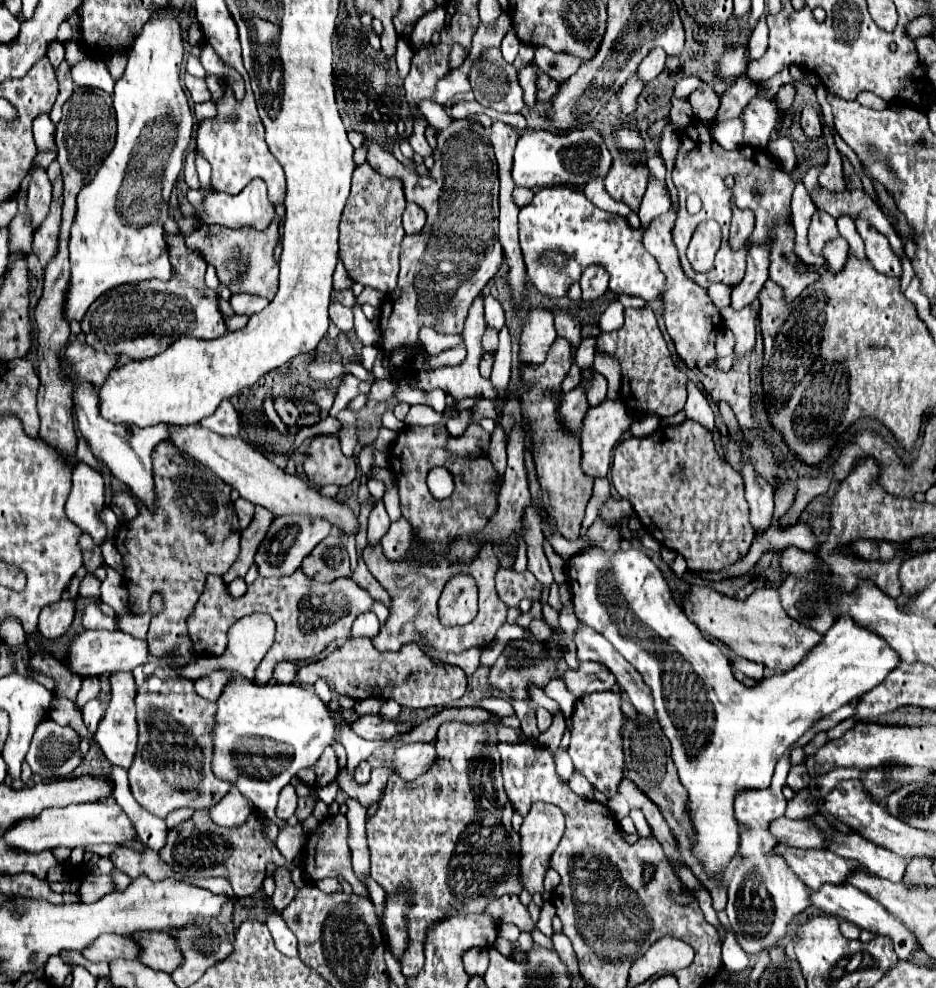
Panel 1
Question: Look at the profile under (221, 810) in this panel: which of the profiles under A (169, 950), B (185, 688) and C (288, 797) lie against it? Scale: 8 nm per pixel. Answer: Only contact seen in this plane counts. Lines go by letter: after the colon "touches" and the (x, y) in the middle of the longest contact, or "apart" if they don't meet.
A: apart
B: touches (221, 797)
C: apart

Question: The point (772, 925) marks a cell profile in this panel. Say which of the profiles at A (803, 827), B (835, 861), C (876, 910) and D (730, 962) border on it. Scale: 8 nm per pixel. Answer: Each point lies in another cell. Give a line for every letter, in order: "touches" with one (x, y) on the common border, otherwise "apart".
A: touches (770, 832)
B: touches (793, 871)
C: touches (808, 896)
D: touches (739, 943)

